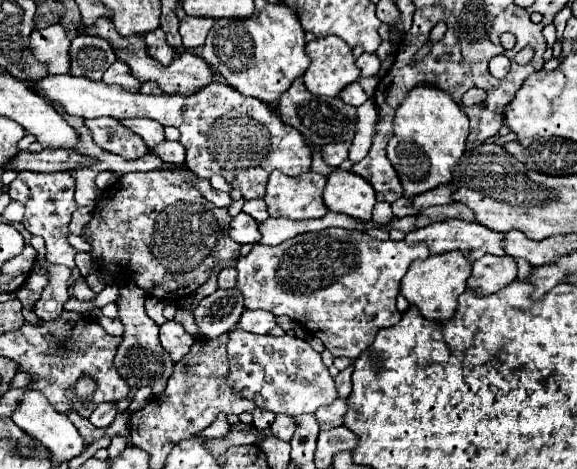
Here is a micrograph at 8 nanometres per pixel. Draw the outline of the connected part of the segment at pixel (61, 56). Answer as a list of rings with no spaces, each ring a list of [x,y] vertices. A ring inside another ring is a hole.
[[[50,24],[46,28],[36,28],[30,34],[32,56],[42,62],[50,74],[62,74],[70,70],[68,58],[70,38],[60,24]]]

